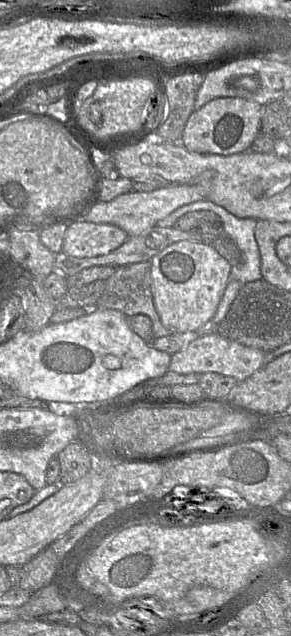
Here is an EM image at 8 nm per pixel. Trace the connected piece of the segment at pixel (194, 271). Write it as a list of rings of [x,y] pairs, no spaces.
[[[181,240],[154,256],[151,264],[155,307],[171,334],[195,332],[214,317],[231,280],[232,265],[213,246]]]

